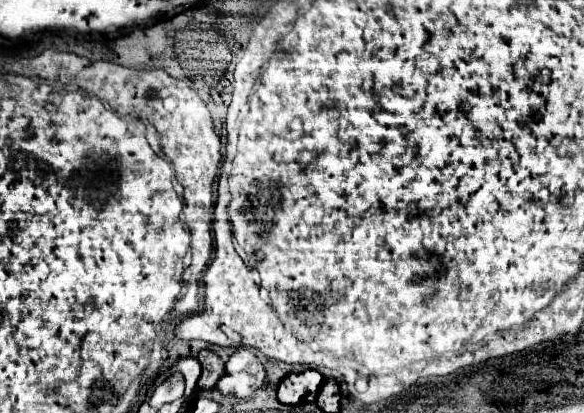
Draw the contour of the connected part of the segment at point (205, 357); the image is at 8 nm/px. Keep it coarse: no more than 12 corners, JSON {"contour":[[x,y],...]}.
{"contour":[[200,351],[198,387],[214,389],[224,361],[214,351]]}

